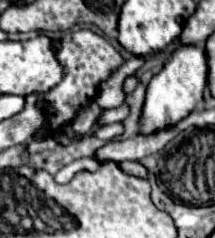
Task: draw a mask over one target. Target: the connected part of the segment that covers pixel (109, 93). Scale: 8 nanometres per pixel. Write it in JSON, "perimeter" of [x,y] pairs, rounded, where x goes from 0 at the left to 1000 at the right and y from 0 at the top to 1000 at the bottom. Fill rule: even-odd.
{"perimeter":[[[535,294],[488,345],[470,345],[442,395],[442,429],[470,454],[544,454],[581,429],[581,387],[572,370],[553,370],[553,294]]]}

